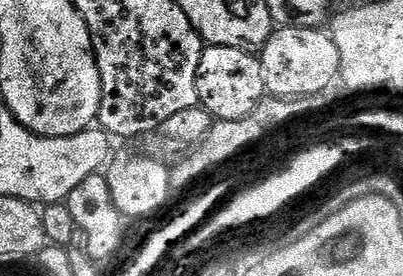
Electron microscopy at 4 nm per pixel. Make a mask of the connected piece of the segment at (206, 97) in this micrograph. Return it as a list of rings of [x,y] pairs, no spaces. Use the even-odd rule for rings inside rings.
[[[205,46],[198,65],[196,88],[199,106],[205,107],[216,121],[238,121],[250,117],[250,113],[254,113],[256,106],[266,98],[259,58],[252,51],[243,51],[240,47]]]

